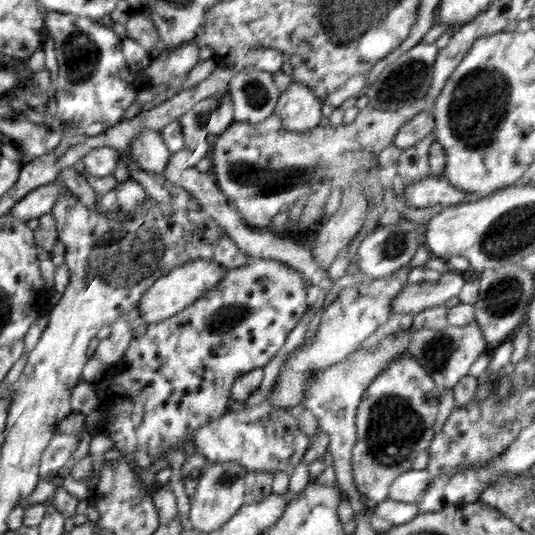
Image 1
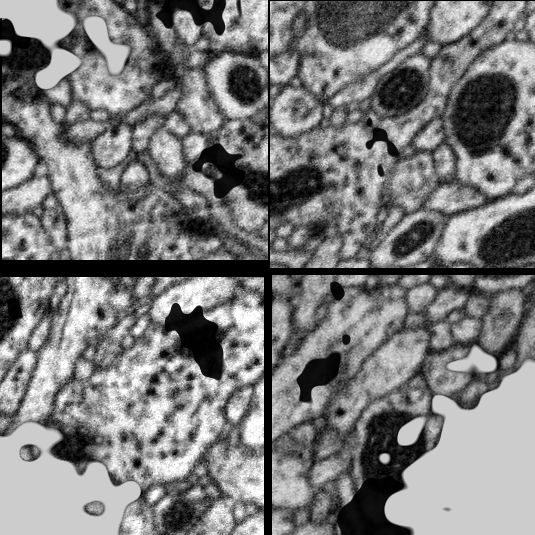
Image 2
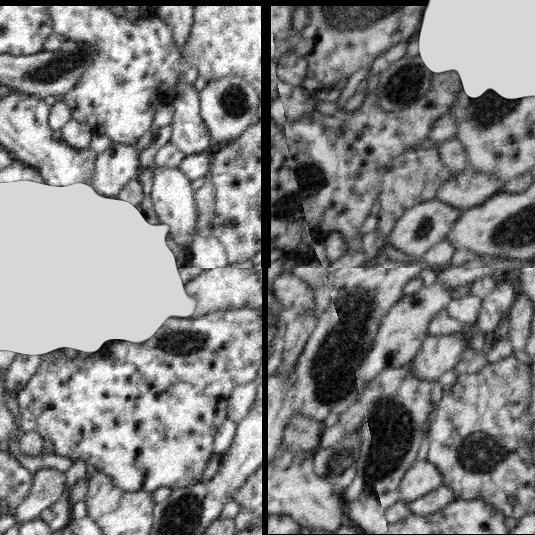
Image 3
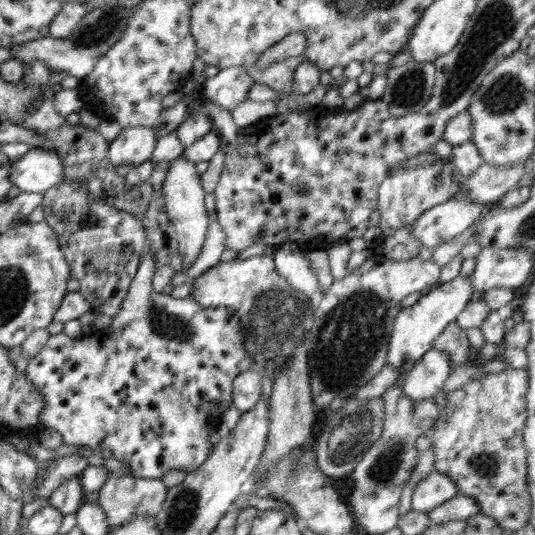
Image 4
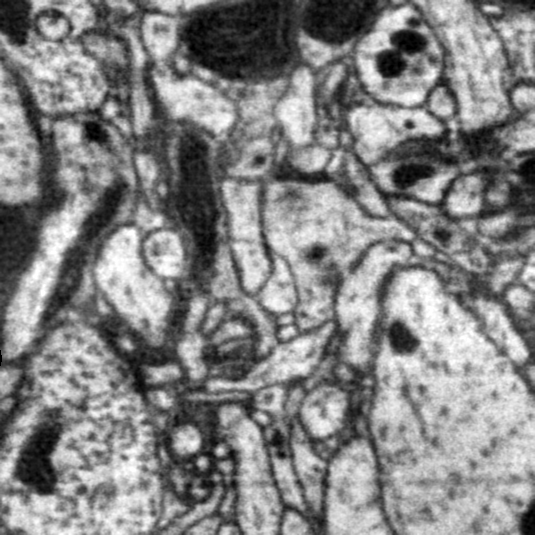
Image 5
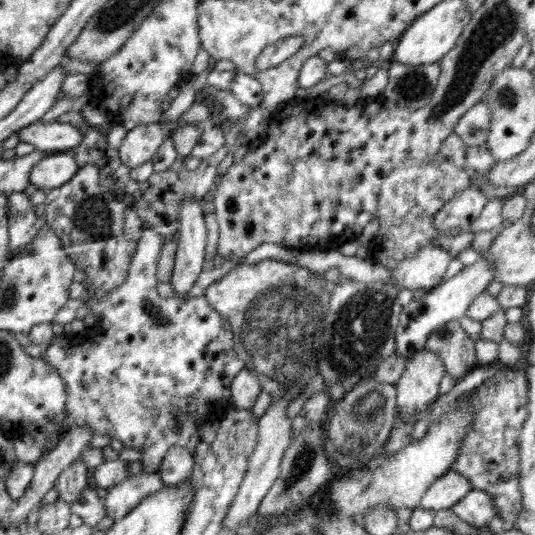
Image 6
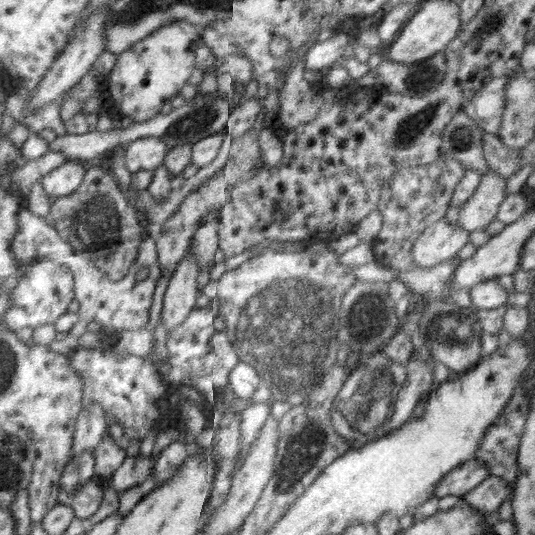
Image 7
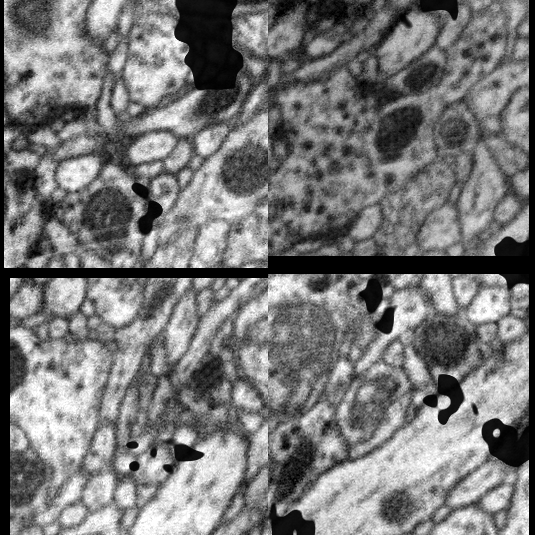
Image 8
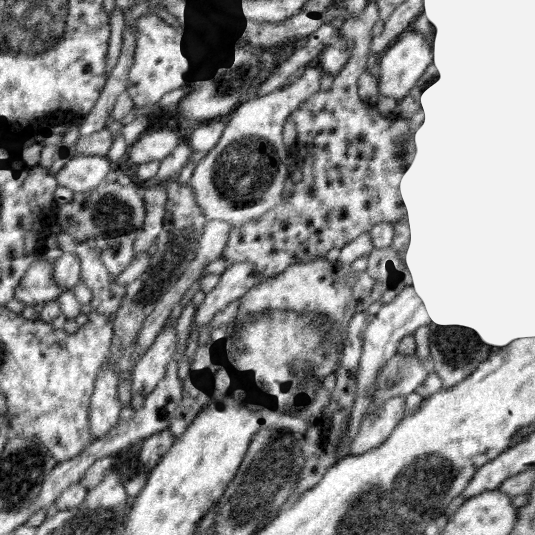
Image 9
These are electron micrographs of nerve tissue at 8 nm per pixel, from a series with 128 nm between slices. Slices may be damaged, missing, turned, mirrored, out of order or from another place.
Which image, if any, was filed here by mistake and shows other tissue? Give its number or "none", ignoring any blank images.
5

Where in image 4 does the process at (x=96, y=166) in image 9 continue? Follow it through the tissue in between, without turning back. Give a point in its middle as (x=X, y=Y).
(x=39, y=170)

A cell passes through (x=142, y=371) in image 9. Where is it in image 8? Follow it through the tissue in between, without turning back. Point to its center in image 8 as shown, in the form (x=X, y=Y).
(x=180, y=331)

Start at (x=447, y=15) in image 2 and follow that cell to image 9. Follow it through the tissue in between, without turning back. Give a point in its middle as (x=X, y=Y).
(x=411, y=56)

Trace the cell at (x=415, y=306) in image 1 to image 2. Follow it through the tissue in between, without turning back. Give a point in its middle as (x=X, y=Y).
(x=450, y=300)

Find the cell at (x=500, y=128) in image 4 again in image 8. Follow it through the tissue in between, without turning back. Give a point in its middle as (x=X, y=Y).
(x=522, y=124)

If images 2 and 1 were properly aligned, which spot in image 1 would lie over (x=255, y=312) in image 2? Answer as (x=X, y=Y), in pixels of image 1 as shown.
(x=264, y=295)

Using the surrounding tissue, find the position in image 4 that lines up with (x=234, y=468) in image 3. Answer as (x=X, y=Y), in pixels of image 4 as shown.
(x=238, y=458)

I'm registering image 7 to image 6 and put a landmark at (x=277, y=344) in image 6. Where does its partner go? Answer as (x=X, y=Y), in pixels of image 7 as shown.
(x=278, y=335)

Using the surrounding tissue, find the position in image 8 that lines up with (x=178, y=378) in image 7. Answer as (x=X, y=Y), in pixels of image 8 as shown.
(x=188, y=379)

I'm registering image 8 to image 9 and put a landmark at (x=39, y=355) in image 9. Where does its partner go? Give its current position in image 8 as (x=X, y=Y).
(x=48, y=365)

